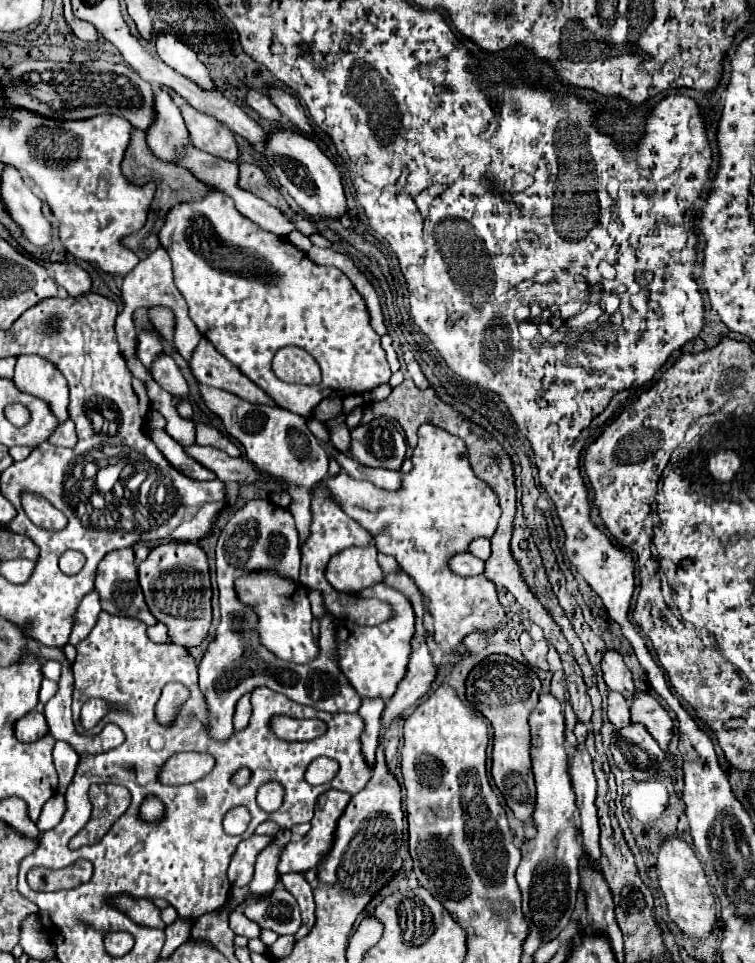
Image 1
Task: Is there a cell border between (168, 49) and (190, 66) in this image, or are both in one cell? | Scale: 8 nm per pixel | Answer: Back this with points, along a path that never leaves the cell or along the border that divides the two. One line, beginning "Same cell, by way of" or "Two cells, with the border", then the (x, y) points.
Same cell, by way of (179, 60)

